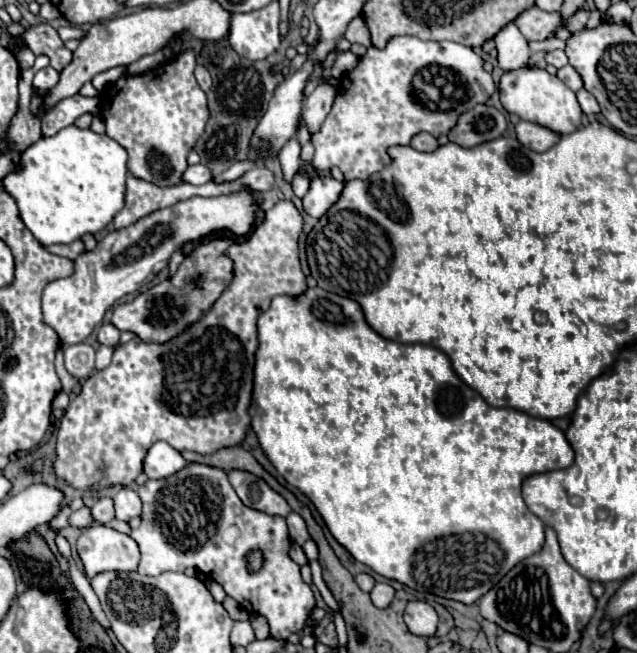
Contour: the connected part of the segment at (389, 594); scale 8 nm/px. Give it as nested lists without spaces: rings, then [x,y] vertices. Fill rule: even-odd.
[[[376,583],[370,597],[372,597],[372,603],[376,607],[388,607],[392,603],[392,599],[394,599],[394,589],[390,585],[386,585],[386,583]]]

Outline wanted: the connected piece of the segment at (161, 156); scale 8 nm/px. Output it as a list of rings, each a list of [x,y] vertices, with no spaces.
[[[186,51],[184,55],[174,57],[172,61],[160,65],[158,69],[152,69],[144,75],[122,75],[114,83],[114,97],[108,105],[102,105],[102,119],[106,117],[106,135],[114,141],[118,141],[130,155],[128,159],[128,171],[144,181],[150,181],[160,187],[172,187],[182,183],[184,169],[188,167],[186,157],[204,133],[204,125],[208,121],[208,103],[206,93],[198,87],[194,79],[194,51]]]

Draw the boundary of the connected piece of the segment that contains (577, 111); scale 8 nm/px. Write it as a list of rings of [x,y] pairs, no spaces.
[[[516,69],[508,71],[500,79],[500,101],[508,113],[516,113],[520,119],[538,123],[556,135],[568,135],[574,133],[580,127],[582,121],[582,109],[578,105],[576,93],[568,89],[558,77],[550,75],[544,69]]]

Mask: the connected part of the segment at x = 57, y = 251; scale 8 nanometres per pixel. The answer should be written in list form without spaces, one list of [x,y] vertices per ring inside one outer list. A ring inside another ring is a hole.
[[[74,241],[74,243],[70,243],[70,245],[50,245],[50,247],[46,247],[50,253],[54,253],[54,255],[60,255],[60,257],[68,257],[68,259],[76,259],[82,251],[84,251],[84,243],[82,241]]]

